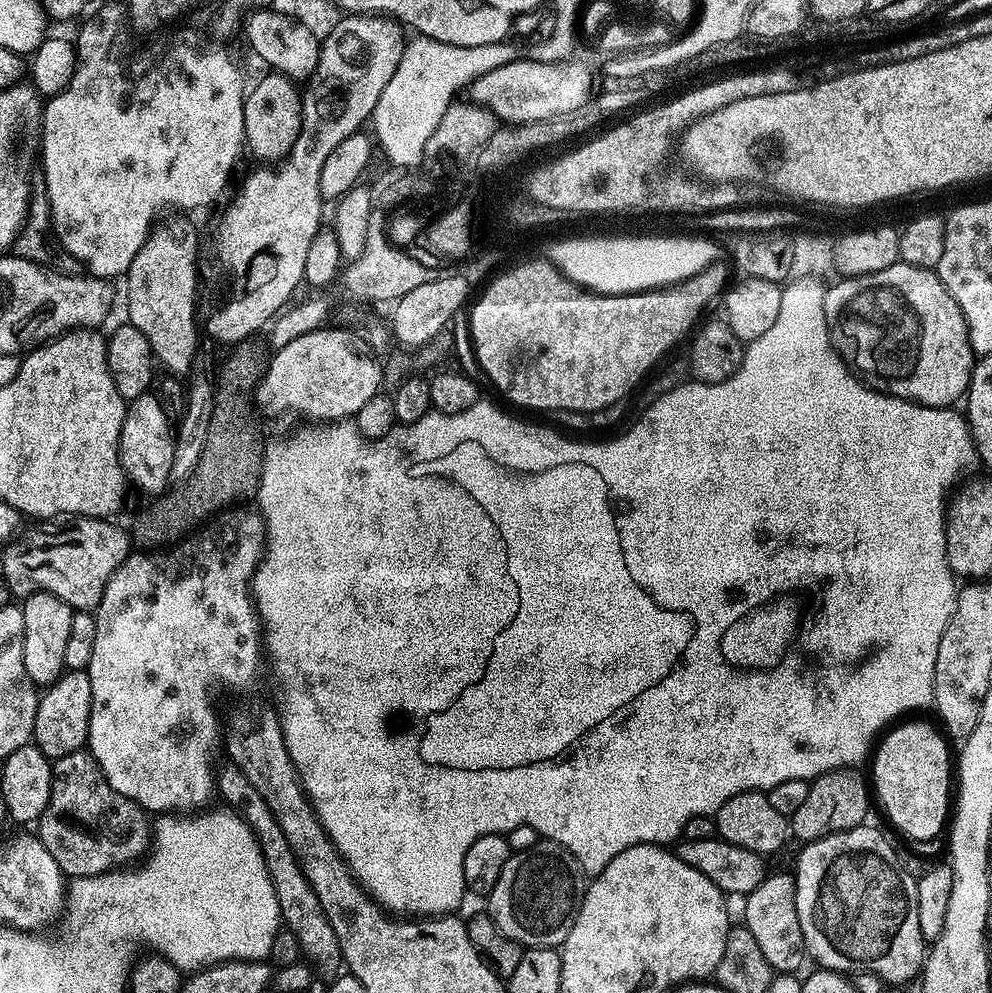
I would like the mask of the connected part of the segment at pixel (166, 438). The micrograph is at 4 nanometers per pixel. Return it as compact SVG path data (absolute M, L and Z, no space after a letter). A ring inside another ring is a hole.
M152 395L139 396L127 405L122 422L122 434L120 435L120 465L124 468L125 477L135 487L142 490L162 490L169 487L172 480L172 467L174 466L174 446L177 437L177 433L174 431L174 420L169 415L164 400L159 395Z

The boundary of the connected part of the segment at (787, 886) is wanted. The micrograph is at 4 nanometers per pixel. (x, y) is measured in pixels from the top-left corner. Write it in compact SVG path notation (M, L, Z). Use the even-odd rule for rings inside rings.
M773 871L765 876L758 887L743 897L744 920L743 927L754 934L762 954L766 954L766 962L777 973L792 974L797 971L803 960L806 960L804 935L802 926L798 922L798 906L796 905L796 878L795 875Z

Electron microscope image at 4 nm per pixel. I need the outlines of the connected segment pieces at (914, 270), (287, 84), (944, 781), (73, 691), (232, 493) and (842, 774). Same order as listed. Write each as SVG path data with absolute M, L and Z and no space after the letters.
M897 262L874 274L837 281L824 294L828 332L844 363L855 369L869 388L903 400L913 400L924 408L955 405L955 400L967 393L974 367L968 327L958 302L954 302L933 269Z
M269 71L256 85L247 89L244 98L244 142L247 151L260 160L283 161L292 152L300 133L302 92L281 72Z
M920 720L904 723L889 727L875 745L874 755L870 760L870 784L874 789L875 799L876 796L880 799L889 822L902 835L909 836L912 840L932 840L943 828L945 831L946 821L950 816L949 741L942 735L939 727L931 728Z
M84 670L65 671L53 684L47 685L39 693L32 740L49 761L79 752L87 745L91 701L90 678Z
M249 338L231 345L232 353L220 364L220 373L215 373L211 399L216 405L210 414L210 426L206 434L206 446L202 446L202 458L185 480L173 483L173 496L162 500L152 512L147 512L136 524L136 536L144 544L158 544L172 540L181 527L212 508L239 505L248 502L259 493L260 475L264 465L264 444L256 433L252 421L254 397L264 371L268 369L270 352L259 344L259 339Z
M855 767L839 768L817 776L808 785L806 799L802 806L794 810L790 817L790 832L800 842L821 840L835 832L845 832L851 828L859 828L868 816L868 796L870 800L870 784Z

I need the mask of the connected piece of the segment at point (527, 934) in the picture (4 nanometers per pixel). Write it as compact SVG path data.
M541 839L534 846L530 846L530 850L513 852L509 855L506 866L502 866L502 874L498 874L498 882L494 882L494 890L486 897L488 903L486 912L492 917L498 930L506 934L506 938L518 942L525 949L559 949L574 926L574 918L580 909L580 897L583 896L585 887L576 859L553 840Z

